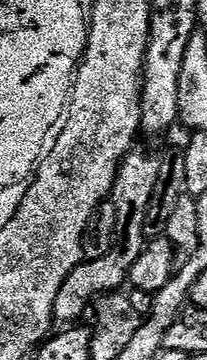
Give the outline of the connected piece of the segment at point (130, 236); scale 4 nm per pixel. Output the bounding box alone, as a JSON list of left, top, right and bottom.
[53,149,159,325]

